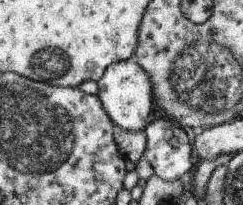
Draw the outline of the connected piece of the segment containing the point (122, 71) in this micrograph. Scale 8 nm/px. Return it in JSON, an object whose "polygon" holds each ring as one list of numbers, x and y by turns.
{"polygon":[[133,58,109,64,96,82,96,86,95,96,113,126,124,132,138,132,146,128,147,116,151,112,152,93,147,74]]}

